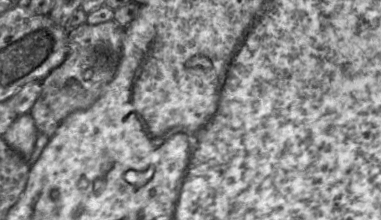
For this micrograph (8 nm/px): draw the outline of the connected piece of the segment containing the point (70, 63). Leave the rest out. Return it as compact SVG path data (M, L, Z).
M115 20L99 24L84 23L68 29L68 54L61 65L42 81L41 92L29 111L38 133L49 139L73 112L91 107L114 78L123 50L125 28Z

